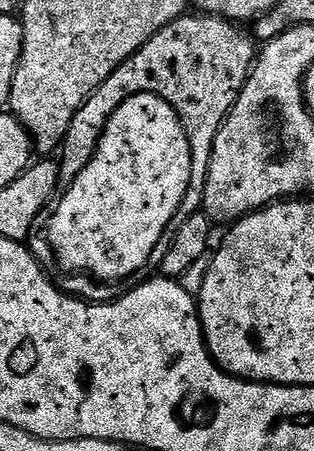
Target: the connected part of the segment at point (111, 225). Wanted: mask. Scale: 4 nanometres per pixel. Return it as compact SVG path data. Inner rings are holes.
M140 93L131 99L127 99L111 115L107 127L99 139L99 147L95 151L91 163L87 163L87 167L83 167L83 171L77 176L75 183L71 183L71 187L60 194L60 197L62 196L61 202L59 202L60 197L56 202L56 205L58 204L57 210L54 211L53 218L49 221L47 236L49 246L53 249L53 254L57 256L58 266L62 270L95 277L105 283L117 283L113 281L121 281L124 277L139 272L145 264L150 264L153 261L155 243L159 243L159 239L163 239L163 235L169 232L171 219L175 219L175 215L179 211L179 203L183 203L183 195L187 195L187 187L192 182L193 145L189 141L189 136L183 122L181 122L180 115L171 107L171 103L167 103L155 93Z

